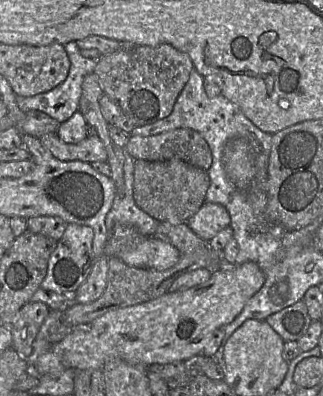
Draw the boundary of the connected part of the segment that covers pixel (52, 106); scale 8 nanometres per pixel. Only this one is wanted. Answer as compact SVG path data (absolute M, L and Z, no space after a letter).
M76 41L68 42L64 47L70 60L67 78L48 92L32 97L17 96L17 105L24 113L38 110L63 123L79 109L83 80L94 73L97 60L83 57Z

